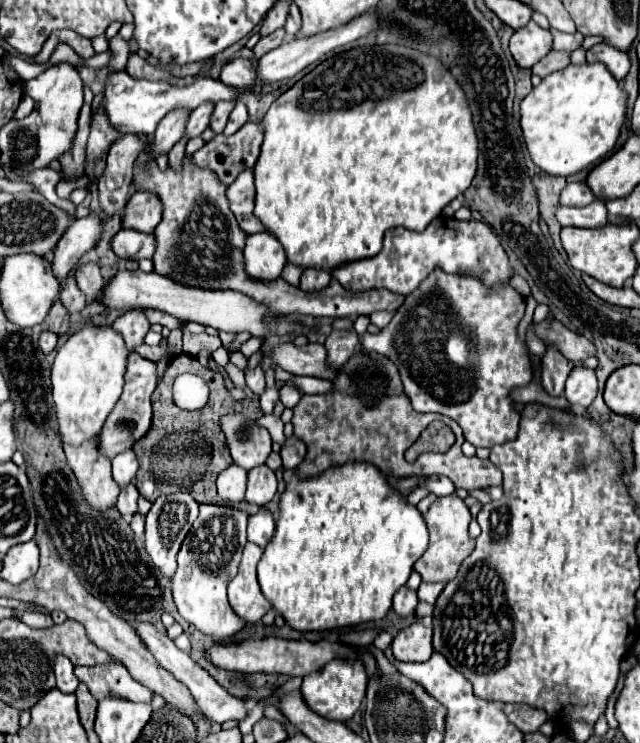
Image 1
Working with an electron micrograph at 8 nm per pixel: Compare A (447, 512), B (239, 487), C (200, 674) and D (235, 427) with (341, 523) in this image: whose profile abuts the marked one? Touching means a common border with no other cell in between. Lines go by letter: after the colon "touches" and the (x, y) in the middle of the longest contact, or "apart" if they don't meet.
A: touches (427, 544)
B: apart
C: apart
D: apart

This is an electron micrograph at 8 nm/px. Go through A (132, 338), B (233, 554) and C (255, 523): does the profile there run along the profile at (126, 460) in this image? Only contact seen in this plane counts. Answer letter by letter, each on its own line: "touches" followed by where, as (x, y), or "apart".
A: apart
B: apart
C: apart

